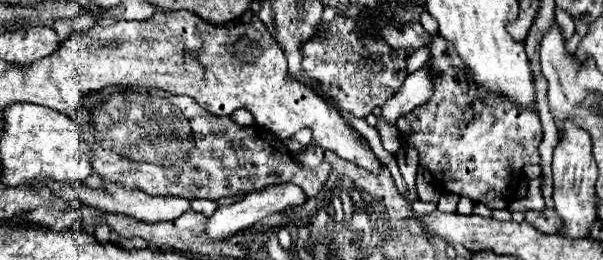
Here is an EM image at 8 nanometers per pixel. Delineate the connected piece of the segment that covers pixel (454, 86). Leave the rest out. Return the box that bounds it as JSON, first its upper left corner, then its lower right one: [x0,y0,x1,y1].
[380,21,542,209]

